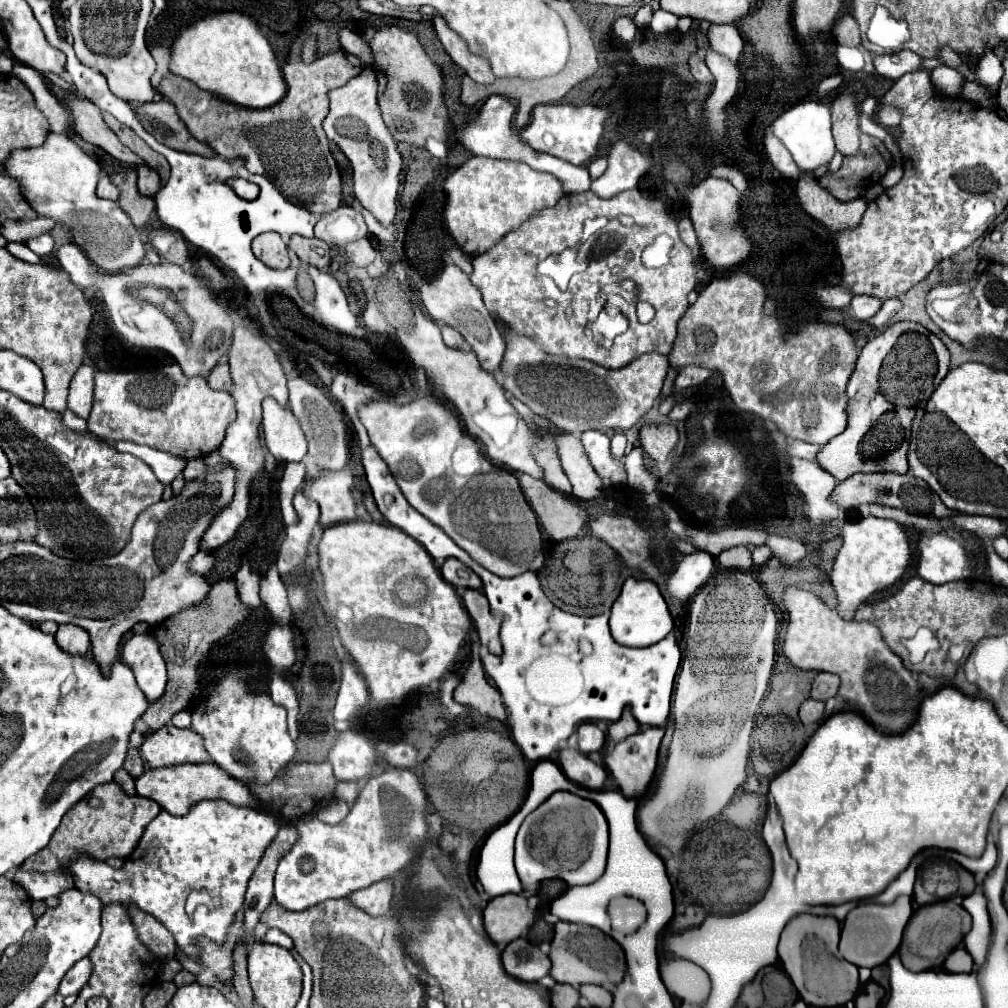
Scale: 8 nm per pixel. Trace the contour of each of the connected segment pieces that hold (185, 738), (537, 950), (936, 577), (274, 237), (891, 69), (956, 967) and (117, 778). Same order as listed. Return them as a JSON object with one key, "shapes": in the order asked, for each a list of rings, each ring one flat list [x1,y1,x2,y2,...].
{"shapes":[[[172,724,150,734,140,746,140,756,152,770,180,764,214,764,204,748,202,736,194,730,180,730]],[[518,938,504,948,502,964,510,976,524,982,536,982,550,970,546,944,536,946,526,938]],[[922,532,918,538,918,576,932,584,972,578,972,564,960,540,946,534]],[[266,232,254,238,252,242,252,252,254,256,264,262,268,268,284,270,290,266,290,256,288,256,288,246,276,232]],[[900,50,894,54,884,54,884,56,874,58,876,72,890,80,898,80,900,76,908,72,916,72,920,64,922,64,922,58,916,56,912,50]],[[956,948,948,954,944,960,944,970,948,972,970,972,972,970,972,958,964,948]],[[120,768,120,770,114,774,114,782,120,784,126,794,130,794,130,796,136,794,136,790,134,790,134,778,132,778,124,768]]]}

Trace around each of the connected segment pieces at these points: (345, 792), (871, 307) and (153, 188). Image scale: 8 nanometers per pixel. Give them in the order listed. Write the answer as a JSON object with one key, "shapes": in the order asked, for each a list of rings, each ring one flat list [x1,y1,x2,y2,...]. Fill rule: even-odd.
{"shapes":[[[338,782,336,786,336,796,346,800,346,802,354,802,358,794,358,786,354,782]],[[858,294,858,296,852,298,852,302,850,302,846,312,848,312,848,316,852,316,856,320,868,320,880,310,882,304,884,304,884,300,880,300,880,298]],[[140,164,136,170,138,170,138,190,140,190,140,194,154,196,160,190,160,176,144,164]]]}

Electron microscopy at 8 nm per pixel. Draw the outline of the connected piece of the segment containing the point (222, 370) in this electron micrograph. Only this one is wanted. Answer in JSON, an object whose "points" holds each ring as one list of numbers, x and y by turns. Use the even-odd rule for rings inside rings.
{"points":[[218,362,216,368,212,368,206,376,210,388,216,390,230,390,232,388,232,376,228,372,228,362]]}

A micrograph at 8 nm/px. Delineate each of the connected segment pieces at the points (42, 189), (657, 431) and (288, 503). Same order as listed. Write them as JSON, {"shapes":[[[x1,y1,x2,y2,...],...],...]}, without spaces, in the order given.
{"shapes":[[[50,132,42,146,14,150,4,162,4,172,18,180,24,200,38,216,52,218,70,230,72,242,80,244,84,254,96,262,98,268,116,274,138,266,144,258,144,244,128,214,118,202,100,200,96,196,100,176,98,162,92,160,70,136]],[[646,424,640,428,642,450,658,462,666,462,678,442,678,430,674,424]],[[290,462,284,468,282,480,278,484,278,500,280,500,280,510,284,516,284,524,294,524,296,522,296,512,292,506,292,498,296,490,302,486,306,478,306,470,302,462]]]}

